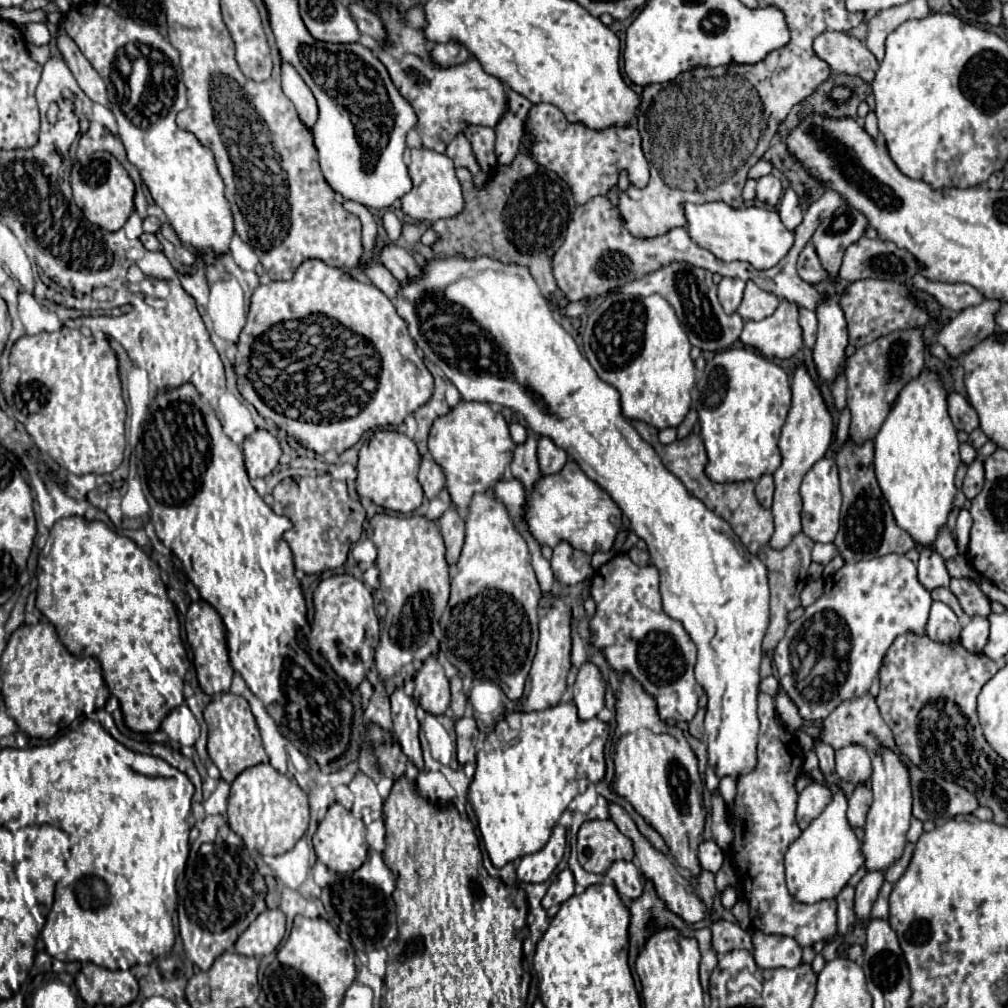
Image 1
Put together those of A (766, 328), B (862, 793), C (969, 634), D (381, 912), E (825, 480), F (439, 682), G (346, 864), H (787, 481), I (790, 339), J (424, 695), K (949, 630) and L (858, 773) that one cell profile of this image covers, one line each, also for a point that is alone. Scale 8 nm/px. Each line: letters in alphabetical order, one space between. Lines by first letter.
A I
B
C
D
E
F J
G
H
K
L

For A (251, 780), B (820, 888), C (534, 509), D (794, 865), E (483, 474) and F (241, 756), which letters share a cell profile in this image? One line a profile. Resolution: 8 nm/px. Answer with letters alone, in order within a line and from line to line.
A
B D
C
E
F

